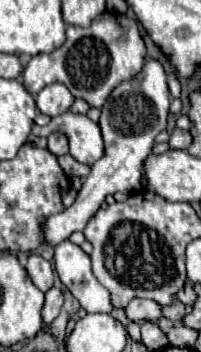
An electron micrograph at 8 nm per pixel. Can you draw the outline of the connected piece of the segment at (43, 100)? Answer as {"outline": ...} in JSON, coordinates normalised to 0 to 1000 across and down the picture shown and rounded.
{"outline":[[[254,239],[254,244],[224,244],[194,267],[184,267],[184,307],[234,324],[234,330],[294,330],[294,324],[323,324],[353,313],[363,290],[373,290],[373,273],[343,261],[333,244],[313,239]]]}

